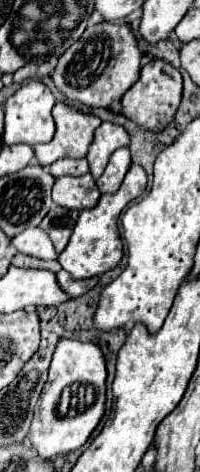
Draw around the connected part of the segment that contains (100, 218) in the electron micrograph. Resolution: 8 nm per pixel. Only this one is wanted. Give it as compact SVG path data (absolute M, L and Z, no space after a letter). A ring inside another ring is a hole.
M132 163L124 177L124 183L120 185L120 189L116 193L104 193L100 197L100 201L96 203L96 207L82 209L78 223L72 231L70 243L58 257L62 269L66 269L74 279L96 277L96 275L102 275L102 273L114 269L122 259L122 239L120 239L120 231L118 231L118 217L130 201L138 199L144 193L144 189L146 189L146 173L142 167Z

